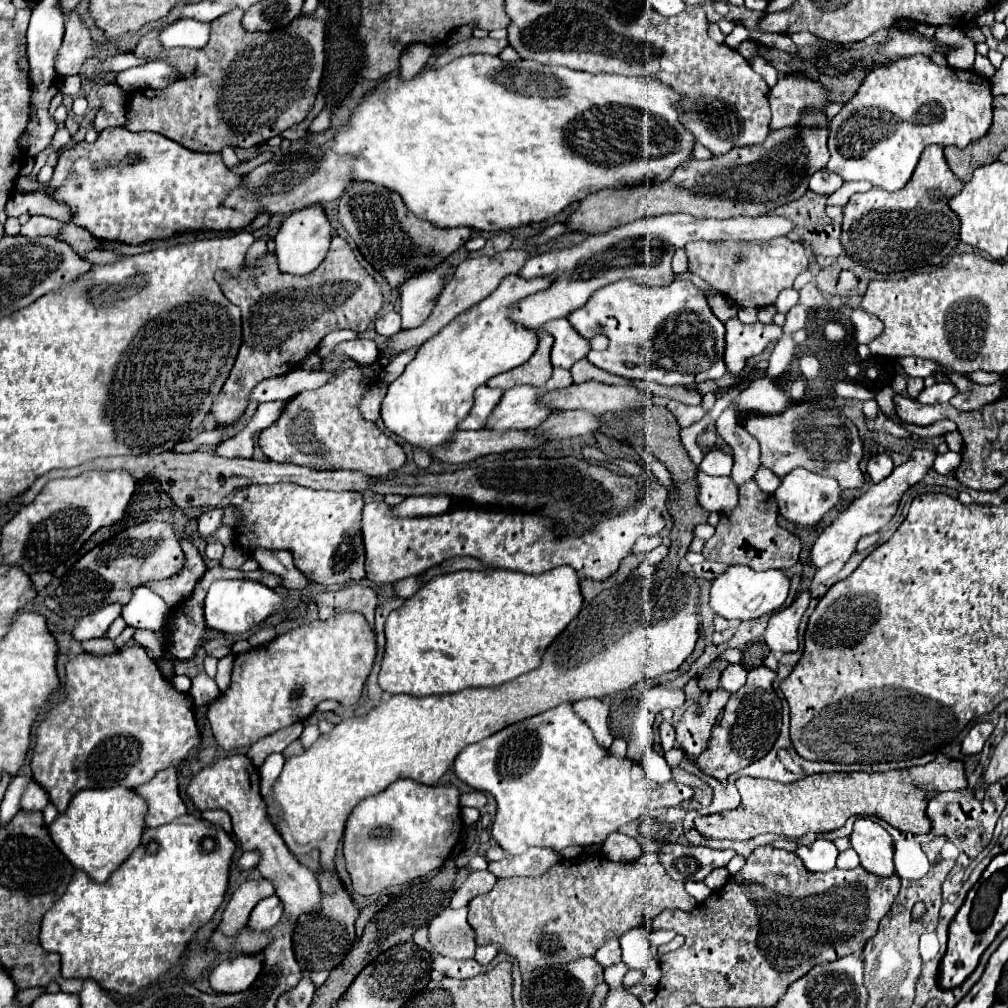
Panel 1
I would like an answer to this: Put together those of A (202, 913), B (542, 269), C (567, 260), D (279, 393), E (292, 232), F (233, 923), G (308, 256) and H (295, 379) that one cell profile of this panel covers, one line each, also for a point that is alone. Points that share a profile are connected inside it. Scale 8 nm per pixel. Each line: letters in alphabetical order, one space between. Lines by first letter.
A
B C
D H
E G
F

